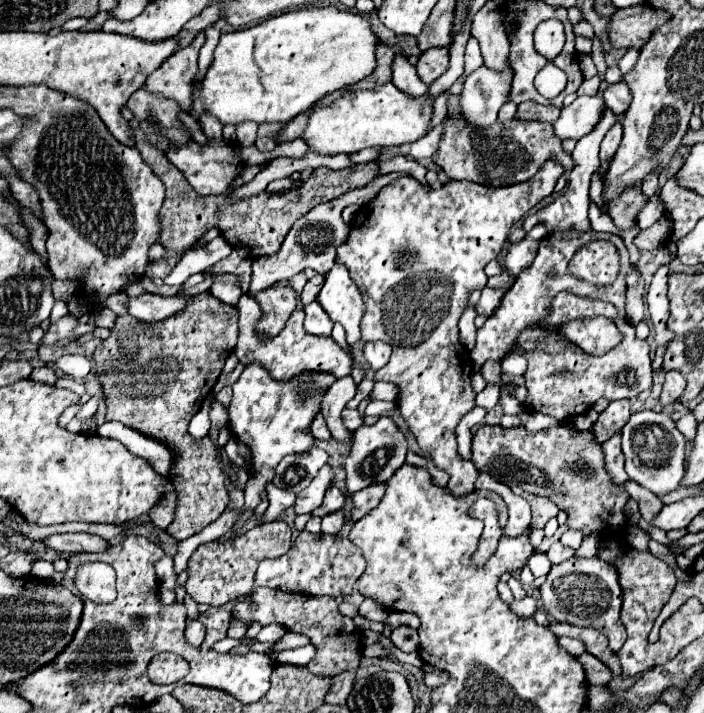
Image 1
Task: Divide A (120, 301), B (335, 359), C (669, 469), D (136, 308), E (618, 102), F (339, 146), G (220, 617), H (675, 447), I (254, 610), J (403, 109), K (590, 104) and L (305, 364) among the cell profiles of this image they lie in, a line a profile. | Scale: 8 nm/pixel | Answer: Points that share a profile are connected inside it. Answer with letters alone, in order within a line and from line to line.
A
B L
C H
D
E
F J
G
I
K

